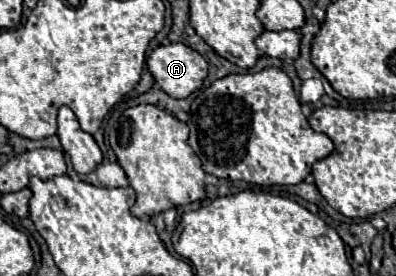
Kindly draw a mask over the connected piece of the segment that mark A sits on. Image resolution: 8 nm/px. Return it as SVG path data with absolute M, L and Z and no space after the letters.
M183 43L161 45L147 57L147 69L159 87L173 99L185 99L207 77L207 61Z

